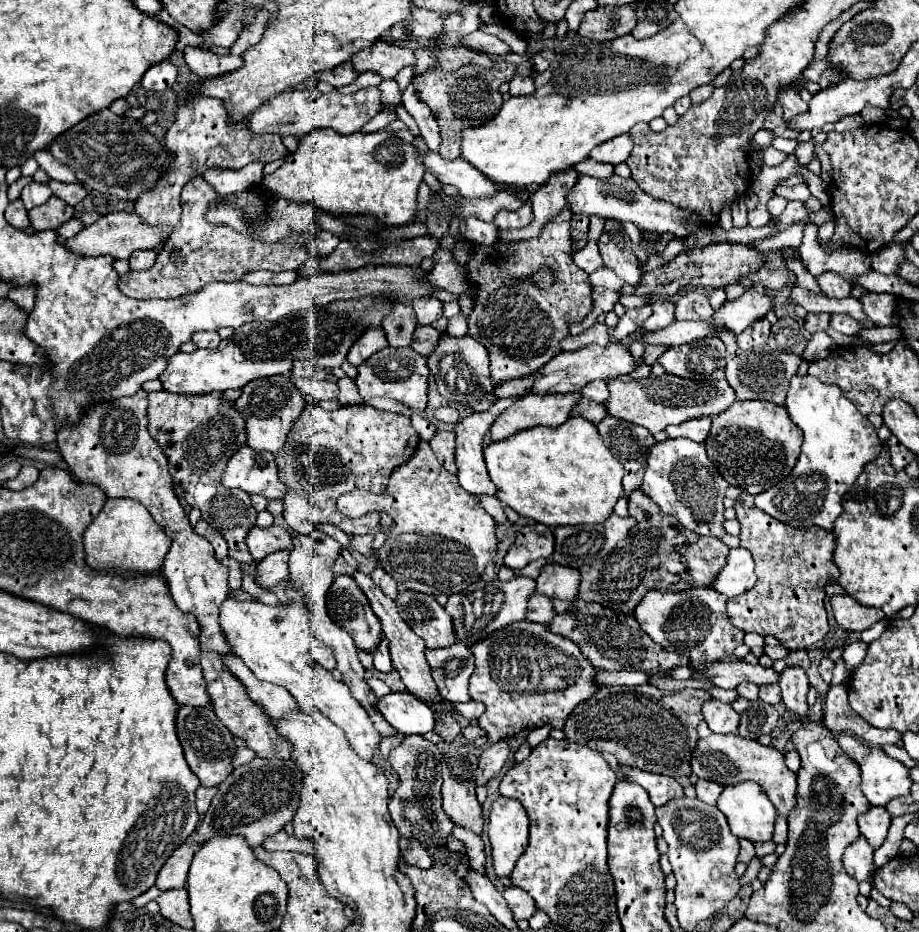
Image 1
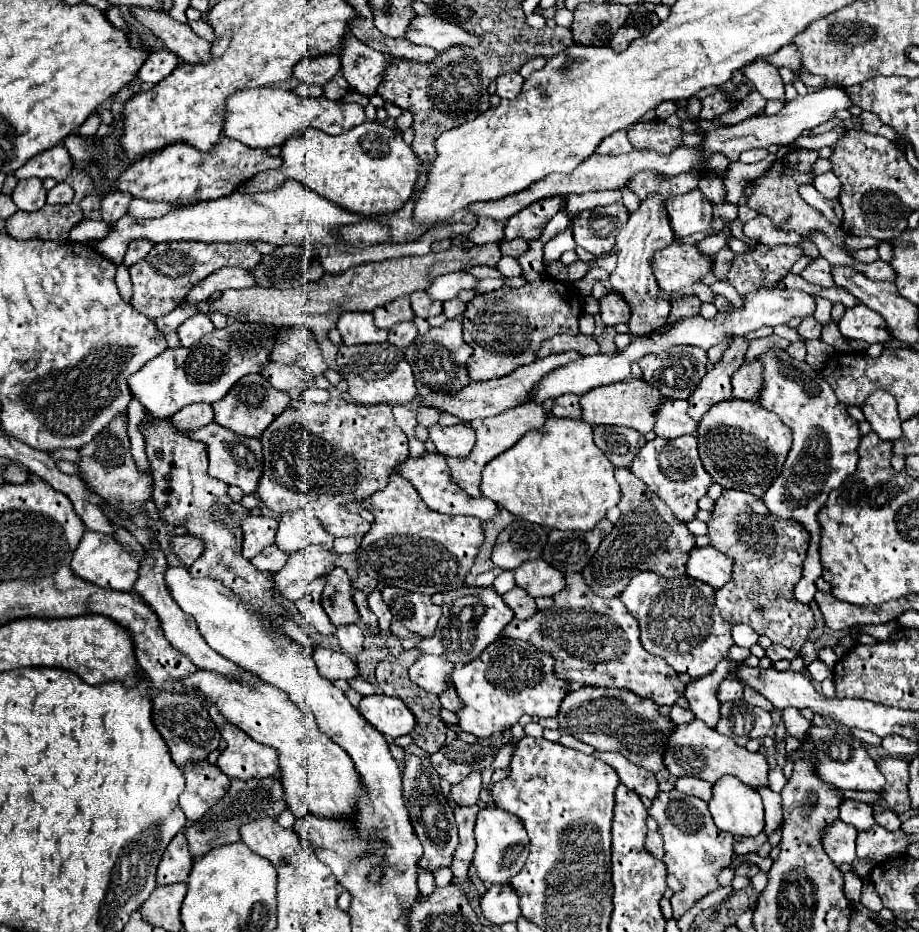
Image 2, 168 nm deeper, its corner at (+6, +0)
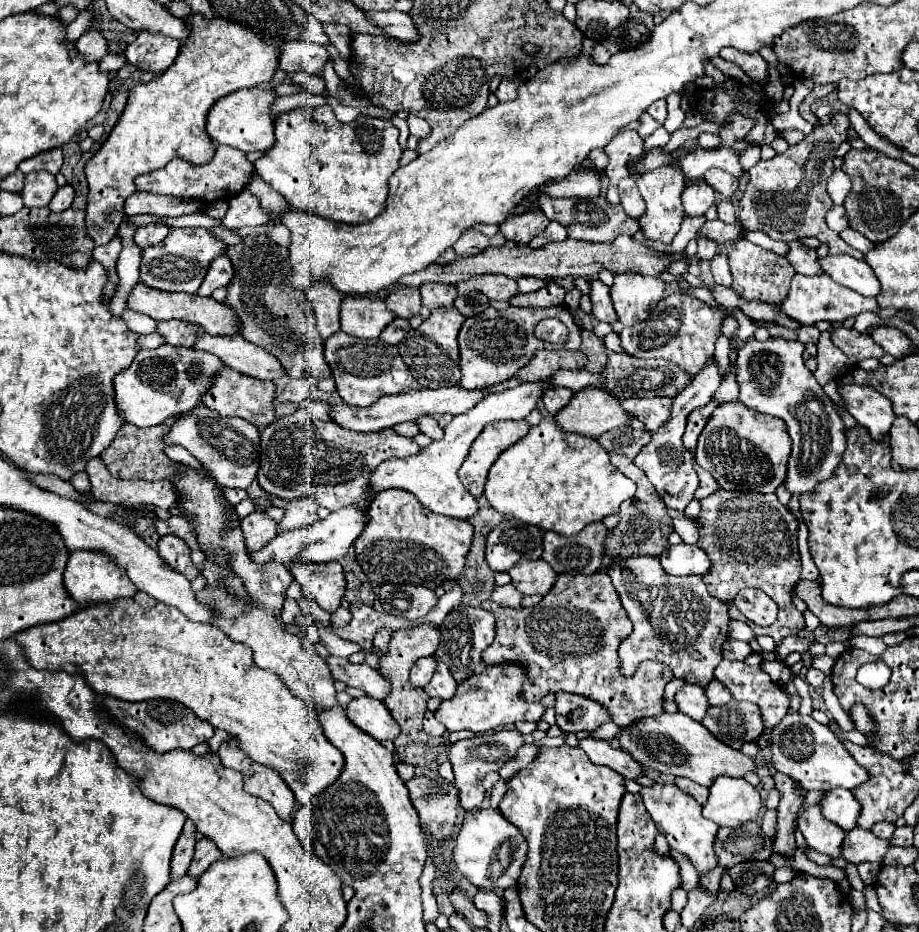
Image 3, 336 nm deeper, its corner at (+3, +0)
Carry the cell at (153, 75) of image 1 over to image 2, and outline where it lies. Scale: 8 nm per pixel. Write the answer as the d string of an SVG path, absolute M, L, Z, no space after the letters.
M149 50L149 56L139 68L137 76L141 82L157 84L163 78L167 78L177 64L179 64L179 58L171 50Z

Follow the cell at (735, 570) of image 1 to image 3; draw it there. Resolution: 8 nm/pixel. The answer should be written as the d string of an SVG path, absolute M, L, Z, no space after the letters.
M678 544L670 546L666 554L662 554L660 564L668 574L674 576L690 576L690 574L708 574L712 568L712 562L704 550L700 550L696 544Z

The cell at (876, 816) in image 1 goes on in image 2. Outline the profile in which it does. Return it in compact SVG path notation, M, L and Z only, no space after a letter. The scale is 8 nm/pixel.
M843 800L839 806L839 820L855 826L857 830L869 830L875 824L873 808L865 802Z

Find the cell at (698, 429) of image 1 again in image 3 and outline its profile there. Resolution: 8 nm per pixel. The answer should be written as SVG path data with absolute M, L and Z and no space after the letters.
M628 398L622 404L632 416L636 416L650 432L656 432L668 418L672 408L672 398Z

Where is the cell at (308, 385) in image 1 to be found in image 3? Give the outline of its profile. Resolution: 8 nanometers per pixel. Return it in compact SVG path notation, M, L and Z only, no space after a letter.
M204 334L202 338L196 340L194 348L216 354L224 364L228 364L230 368L238 370L240 374L246 374L252 378L274 382L274 380L286 376L278 358L274 358L266 350L260 350L260 346L246 342L240 334L236 334L236 336Z

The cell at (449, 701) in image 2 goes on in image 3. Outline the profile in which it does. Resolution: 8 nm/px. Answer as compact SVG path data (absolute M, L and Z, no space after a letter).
M438 662L438 668L430 680L430 684L424 688L430 697L438 697L440 700L448 700L454 696L456 692L456 680L452 678L452 672L442 664Z

